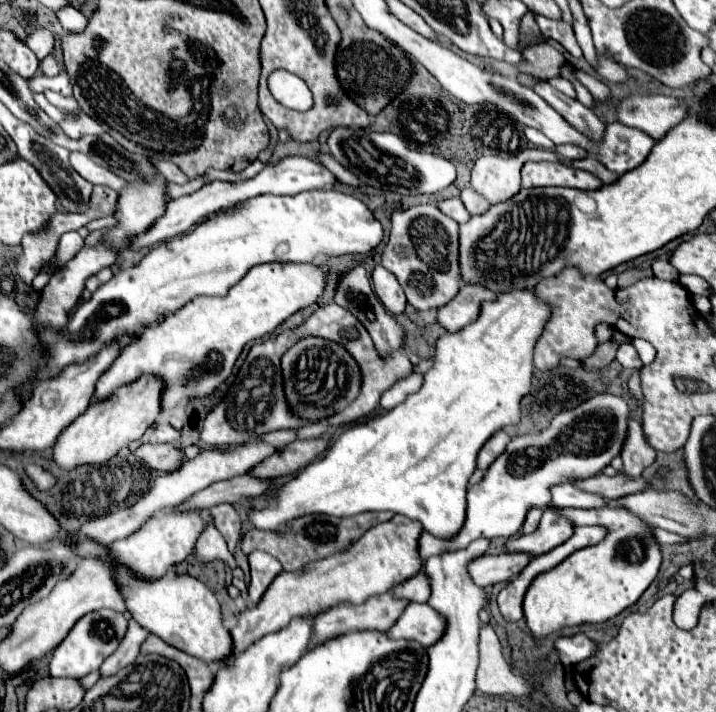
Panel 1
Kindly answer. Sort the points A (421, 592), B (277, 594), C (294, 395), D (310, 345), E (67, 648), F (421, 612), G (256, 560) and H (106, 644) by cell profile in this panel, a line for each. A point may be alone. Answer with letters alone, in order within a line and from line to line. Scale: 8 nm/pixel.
A
B
C D
E H
F
G

